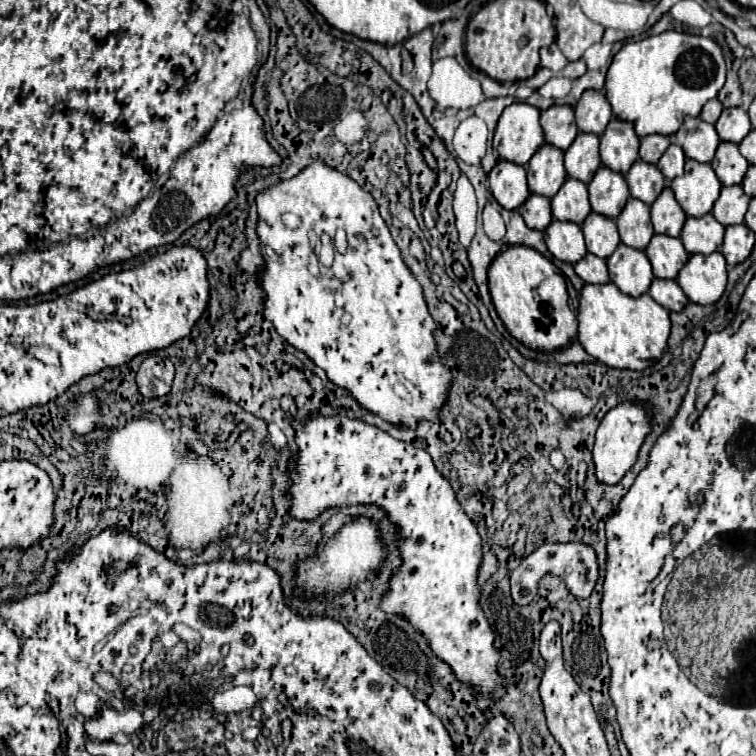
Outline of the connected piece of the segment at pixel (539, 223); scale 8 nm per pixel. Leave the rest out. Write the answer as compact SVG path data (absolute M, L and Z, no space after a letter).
M529 194L529 198L519 208L519 212L521 212L525 224L533 230L545 230L553 220L551 200L547 196L539 196L539 194Z

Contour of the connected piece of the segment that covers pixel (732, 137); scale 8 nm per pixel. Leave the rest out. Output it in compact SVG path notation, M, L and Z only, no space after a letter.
M739 106L725 108L719 116L719 120L715 122L715 128L717 128L717 134L723 142L739 144L751 132L749 114L745 110L741 110Z

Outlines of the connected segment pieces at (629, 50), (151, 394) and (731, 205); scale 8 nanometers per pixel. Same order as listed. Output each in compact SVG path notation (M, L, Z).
M665 30L637 42L627 42L615 56L605 80L605 96L613 114L633 122L643 138L649 134L671 136L685 116L699 116L705 102L715 98L725 84L725 58L713 38Z
M151 356L143 360L137 370L137 386L145 398L161 398L171 392L171 384L175 378L175 366L169 358Z
M739 184L723 186L721 194L717 198L717 204L713 206L713 214L723 226L741 224L745 218L747 206L749 206L749 196L745 196L745 192Z

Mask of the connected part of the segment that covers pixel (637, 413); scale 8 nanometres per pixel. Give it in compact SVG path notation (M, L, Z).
M637 400L621 402L619 406L611 408L597 428L595 448L593 448L593 462L597 468L599 482L605 484L617 484L623 474L635 464L637 452L645 440L645 436L651 432L651 416L653 412L647 408L647 404L637 404Z

